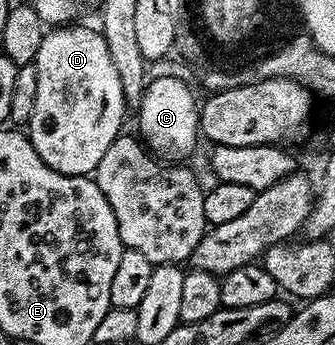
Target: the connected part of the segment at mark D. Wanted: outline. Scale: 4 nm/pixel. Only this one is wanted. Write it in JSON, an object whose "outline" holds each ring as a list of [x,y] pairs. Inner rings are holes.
{"outline":[[[57,25],[46,30],[43,45],[37,54],[37,88],[35,89],[35,109],[27,124],[27,134],[33,142],[35,153],[43,157],[51,169],[64,175],[89,175],[96,172],[107,145],[122,134],[121,122],[125,119],[127,104],[123,97],[123,85],[119,85],[119,72],[107,53],[107,41],[100,30],[78,25]]]}

